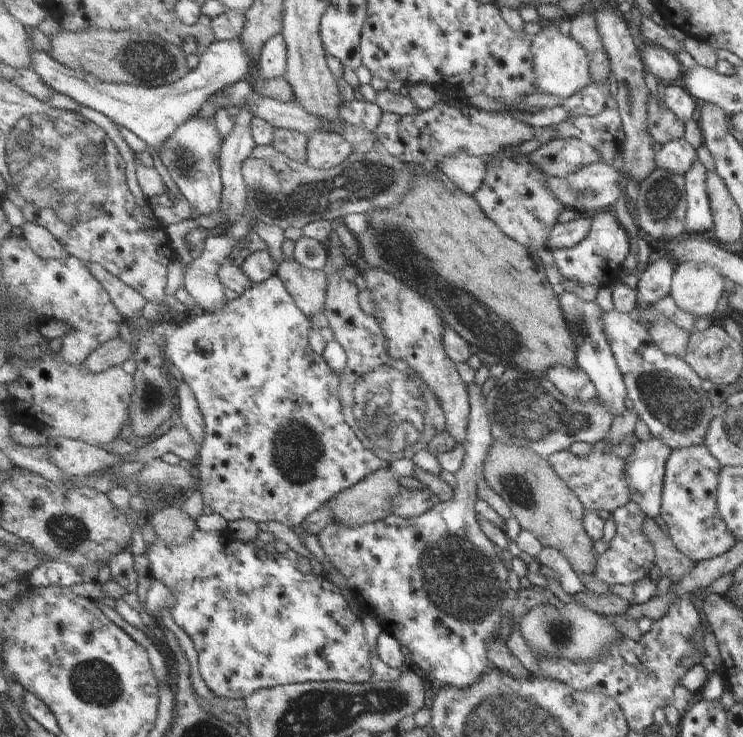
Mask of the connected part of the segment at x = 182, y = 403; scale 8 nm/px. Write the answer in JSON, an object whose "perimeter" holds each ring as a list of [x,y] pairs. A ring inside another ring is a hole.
{"perimeter":[[[181,380],[177,387],[177,394],[180,399],[178,402],[181,424],[185,428],[189,428],[189,432],[195,436],[195,444],[201,445],[203,443],[203,434],[205,434],[204,416],[201,412],[195,392],[191,390],[191,386]]]}

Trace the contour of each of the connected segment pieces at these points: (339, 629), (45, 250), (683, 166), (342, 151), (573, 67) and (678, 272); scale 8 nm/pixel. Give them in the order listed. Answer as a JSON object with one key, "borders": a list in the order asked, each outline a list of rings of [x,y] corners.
{"borders":[[[[200,526],[191,538],[185,544],[173,545],[169,542],[163,542],[161,538],[147,544],[146,556],[150,560],[150,571],[153,578],[165,582],[171,588],[171,592],[175,594],[175,608],[170,609],[174,622],[181,627],[194,643],[194,648],[198,653],[199,670],[201,676],[205,680],[205,684],[220,697],[228,699],[245,699],[249,694],[257,692],[257,690],[265,690],[277,686],[299,684],[307,682],[349,682],[349,683],[368,683],[373,678],[373,670],[371,670],[371,650],[369,650],[369,642],[367,642],[367,632],[363,622],[351,610],[349,602],[343,598],[341,590],[331,582],[327,576],[320,574],[303,574],[295,568],[295,562],[289,560],[283,554],[275,552],[271,546],[263,546],[263,541],[253,539],[246,543],[239,542],[230,537],[224,529],[222,532],[207,531]]],[[[26,221],[21,226],[21,230],[23,236],[29,242],[29,246],[41,258],[51,260],[68,257],[69,254],[64,251],[63,245],[51,234],[50,230],[43,228],[41,225]]],[[[685,139],[666,142],[653,156],[654,168],[661,168],[675,176],[683,176],[695,160],[696,152]]],[[[325,128],[308,137],[307,164],[311,168],[329,170],[343,164],[353,152],[353,144],[337,134],[333,128]]],[[[542,21],[541,30],[532,37],[532,42],[533,58],[536,59],[533,74],[537,74],[535,92],[553,96],[557,100],[565,100],[590,82],[588,52],[571,35],[561,31],[555,21]]],[[[691,262],[677,263],[671,277],[669,298],[679,310],[695,318],[711,318],[717,301],[726,289],[723,274],[713,266],[697,266]]]]}

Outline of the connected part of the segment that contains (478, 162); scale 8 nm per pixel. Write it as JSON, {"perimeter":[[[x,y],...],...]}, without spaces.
{"perimeter":[[[465,152],[451,154],[441,162],[437,162],[436,166],[439,166],[447,174],[447,178],[469,196],[474,196],[480,190],[488,170],[482,157]]]}

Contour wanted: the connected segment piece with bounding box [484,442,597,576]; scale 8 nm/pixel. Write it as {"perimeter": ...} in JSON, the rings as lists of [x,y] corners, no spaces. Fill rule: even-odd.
{"perimeter":[[[493,442],[493,445],[489,448],[487,460],[485,460],[484,483],[490,490],[504,499],[521,528],[533,532],[541,540],[544,547],[553,546],[553,548],[557,548],[576,575],[583,573],[585,576],[592,576],[594,574],[597,558],[591,552],[593,540],[589,538],[583,525],[584,505],[560,478],[548,458],[543,458],[543,456],[525,448],[525,446]]]}

